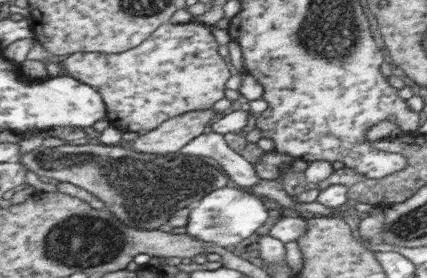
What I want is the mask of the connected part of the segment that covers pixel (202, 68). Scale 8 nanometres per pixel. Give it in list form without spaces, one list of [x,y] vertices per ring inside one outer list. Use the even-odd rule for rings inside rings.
[[[166,22],[158,27],[136,48],[122,53],[82,53],[67,54],[58,59],[63,75],[77,78],[83,84],[97,90],[105,106],[105,123],[113,128],[124,131],[134,131],[138,135],[148,133],[158,127],[158,124],[182,116],[189,112],[210,110],[210,107],[222,99],[224,81],[228,79],[228,67],[216,53],[216,41],[210,35],[210,29],[204,24],[186,22],[171,24]]]

